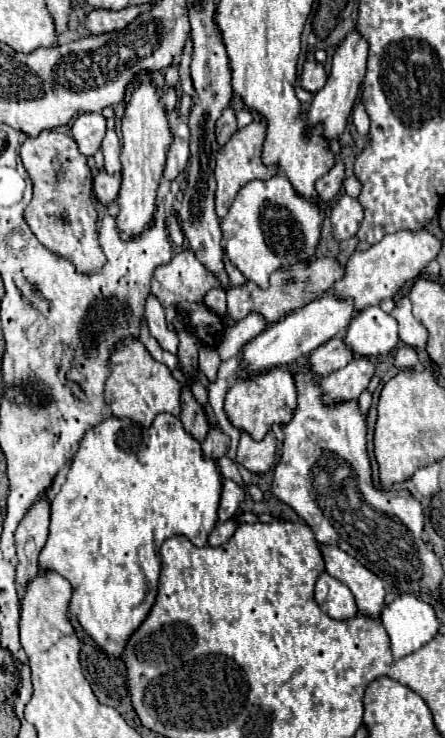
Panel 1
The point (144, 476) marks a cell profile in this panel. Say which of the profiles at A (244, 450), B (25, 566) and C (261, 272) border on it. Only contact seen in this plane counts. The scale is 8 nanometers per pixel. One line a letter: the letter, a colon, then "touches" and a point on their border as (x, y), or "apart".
A: apart
B: touches (47, 537)
C: apart

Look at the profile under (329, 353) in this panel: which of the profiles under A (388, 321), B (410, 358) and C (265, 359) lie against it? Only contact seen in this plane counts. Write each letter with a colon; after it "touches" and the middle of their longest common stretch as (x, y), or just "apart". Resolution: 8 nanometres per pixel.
A: touches (348, 346)
B: apart
C: touches (327, 341)

